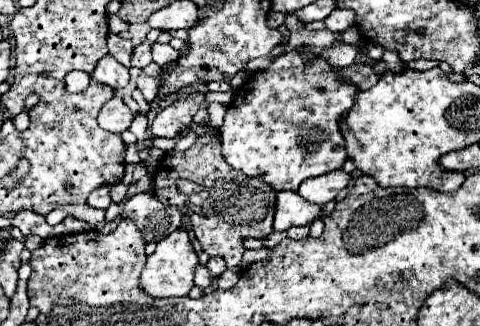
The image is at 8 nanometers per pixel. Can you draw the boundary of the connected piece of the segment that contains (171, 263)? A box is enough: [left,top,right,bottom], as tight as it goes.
[139,229,197,297]

